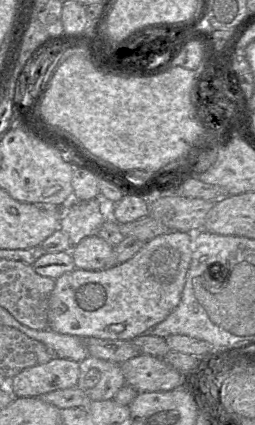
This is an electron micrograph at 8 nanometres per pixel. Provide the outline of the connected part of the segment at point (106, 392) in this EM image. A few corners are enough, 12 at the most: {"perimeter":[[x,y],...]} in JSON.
{"perimeter":[[88,356],[76,387],[92,401],[126,385],[120,364]]}

